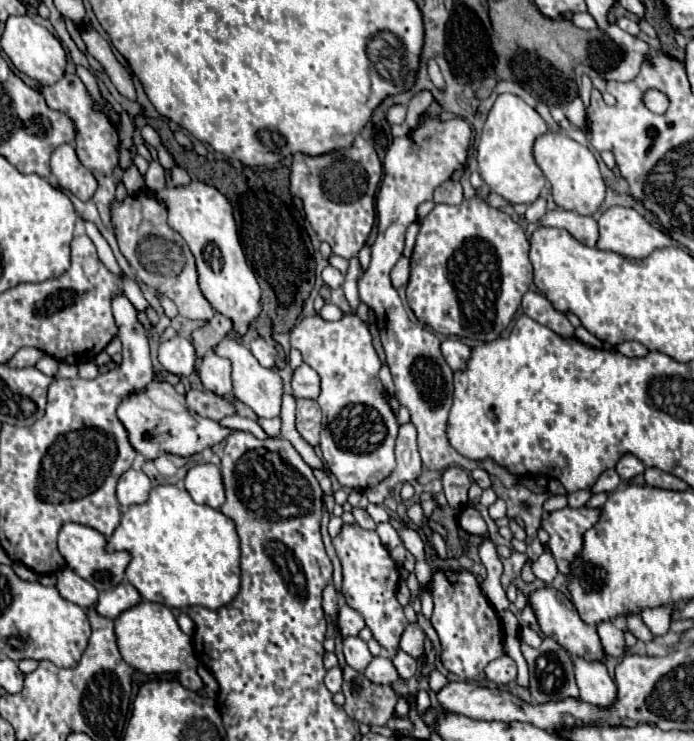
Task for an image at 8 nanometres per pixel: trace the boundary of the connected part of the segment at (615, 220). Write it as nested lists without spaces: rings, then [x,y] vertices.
[[[612,206],[598,218],[598,250],[610,250],[626,258],[646,258],[658,248],[672,246],[672,240],[650,226],[632,208]]]

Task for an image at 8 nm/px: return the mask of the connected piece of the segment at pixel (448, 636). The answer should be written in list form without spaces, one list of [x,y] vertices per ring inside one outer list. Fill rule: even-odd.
[[[438,566],[432,574],[428,590],[434,600],[434,614],[430,622],[440,638],[440,660],[444,668],[454,672],[460,680],[486,680],[486,664],[504,656],[506,650],[500,616],[482,594],[476,574],[466,568],[452,570],[448,566]]]

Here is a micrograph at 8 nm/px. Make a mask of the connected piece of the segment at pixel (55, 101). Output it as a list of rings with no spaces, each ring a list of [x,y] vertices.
[[[64,74],[64,78],[58,80],[54,86],[42,88],[42,94],[46,98],[46,104],[52,110],[64,112],[76,124],[78,136],[74,140],[74,148],[76,148],[80,162],[90,170],[98,170],[102,174],[112,174],[112,168],[118,164],[118,134],[106,114],[92,110],[92,100],[86,94],[86,88],[80,82],[80,78],[76,74]]]

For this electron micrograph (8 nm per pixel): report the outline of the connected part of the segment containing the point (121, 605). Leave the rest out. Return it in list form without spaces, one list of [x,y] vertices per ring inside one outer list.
[[[118,584],[116,588],[100,592],[96,612],[98,612],[98,616],[104,616],[104,618],[116,618],[120,612],[132,608],[140,600],[142,598],[132,584],[128,584],[128,588],[126,588],[126,584]]]

